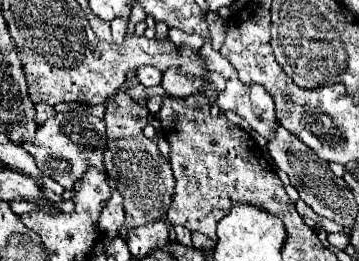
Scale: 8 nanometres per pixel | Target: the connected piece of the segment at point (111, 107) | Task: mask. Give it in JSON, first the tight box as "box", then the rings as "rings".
{"box":[104,90,174,240],"rings":[[[124,90],[116,92],[106,100],[106,152],[104,152],[104,166],[108,176],[116,182],[116,190],[124,198],[124,224],[116,230],[120,238],[126,240],[128,232],[142,226],[142,224],[154,224],[162,220],[162,216],[170,210],[172,196],[174,196],[174,176],[170,162],[160,154],[158,144],[154,140],[148,140],[142,130],[148,124],[148,108],[134,102]]]}

